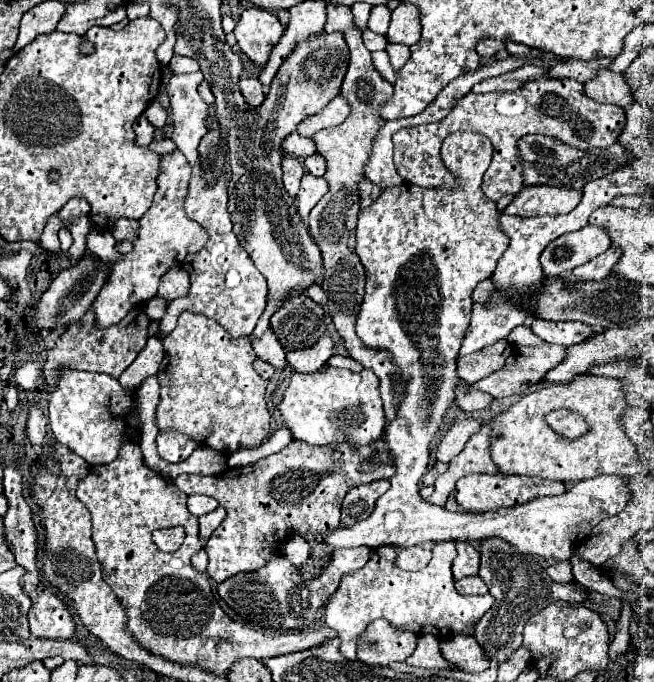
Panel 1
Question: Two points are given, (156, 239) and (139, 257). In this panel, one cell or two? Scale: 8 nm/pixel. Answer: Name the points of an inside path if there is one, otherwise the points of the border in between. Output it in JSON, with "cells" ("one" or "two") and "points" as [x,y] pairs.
{"cells":"one","points":[[144,246]]}

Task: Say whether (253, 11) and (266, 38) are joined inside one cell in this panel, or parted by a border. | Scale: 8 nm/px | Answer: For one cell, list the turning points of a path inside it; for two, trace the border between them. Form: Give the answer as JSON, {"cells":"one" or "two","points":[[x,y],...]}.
{"cells":"one","points":[[261,18]]}

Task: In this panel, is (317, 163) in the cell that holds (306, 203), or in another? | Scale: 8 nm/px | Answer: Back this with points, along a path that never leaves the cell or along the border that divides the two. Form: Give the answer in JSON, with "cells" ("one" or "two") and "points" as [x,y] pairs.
{"cells":"two","points":[[306,172],[312,174],[313,176],[318,176],[319,178],[324,177]]}

